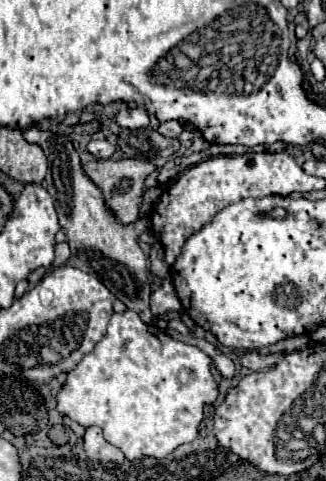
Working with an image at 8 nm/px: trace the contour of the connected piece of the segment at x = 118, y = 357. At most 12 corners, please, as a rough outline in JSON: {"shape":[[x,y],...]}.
{"shape":[[137,313],[69,373],[57,411],[129,461],[197,437],[213,359]]}

